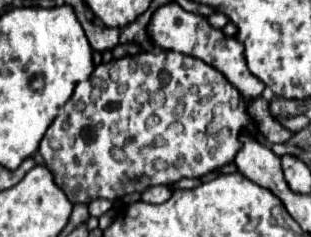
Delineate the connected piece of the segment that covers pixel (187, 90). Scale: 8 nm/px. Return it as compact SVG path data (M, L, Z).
M159 50L159 52L143 52L143 54L137 54L137 56L125 56L125 58L119 58L119 60L111 60L107 64L99 64L93 70L93 74L89 76L89 80L79 82L75 86L73 96L67 100L67 104L63 106L59 116L53 120L53 124L45 132L45 136L41 140L41 146L39 146L39 154L43 156L45 166L51 170L53 178L55 178L55 184L65 192L65 196L69 198L71 204L89 204L89 202L99 200L99 198L115 202L117 198L121 198L125 194L131 194L131 192L143 194L143 190L147 190L151 186L157 186L157 184L169 186L169 184L175 184L183 178L201 178L201 176L207 176L207 174L231 164L235 160L235 154L243 148L243 142L239 140L241 134L255 136L255 134L259 134L259 126L251 118L251 114L247 110L247 102L239 94L239 90L231 82L227 82L227 78L219 70L205 64L203 60L181 54L181 52L173 52L173 50Z

